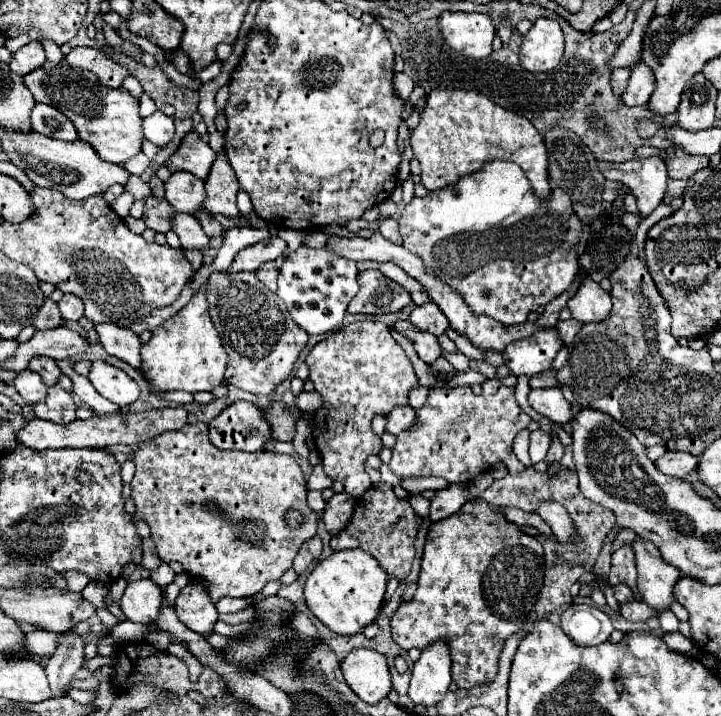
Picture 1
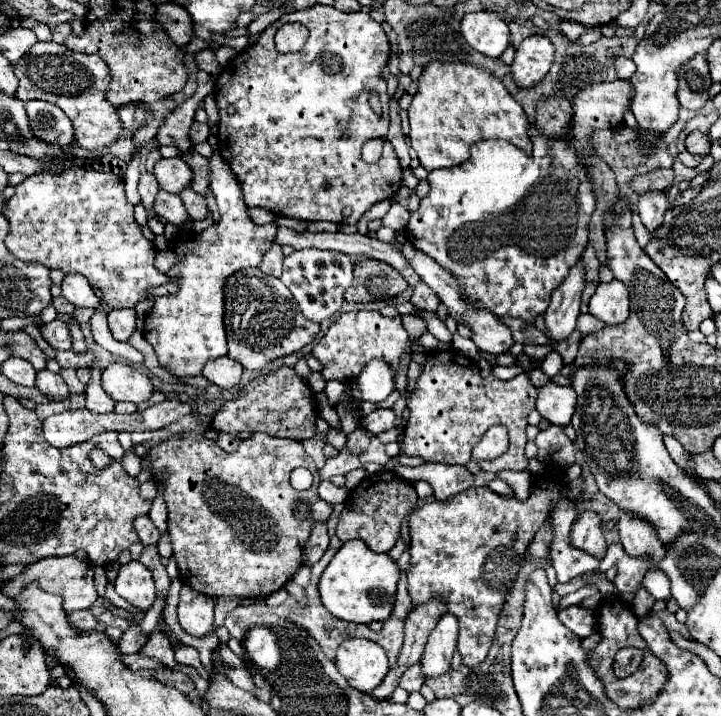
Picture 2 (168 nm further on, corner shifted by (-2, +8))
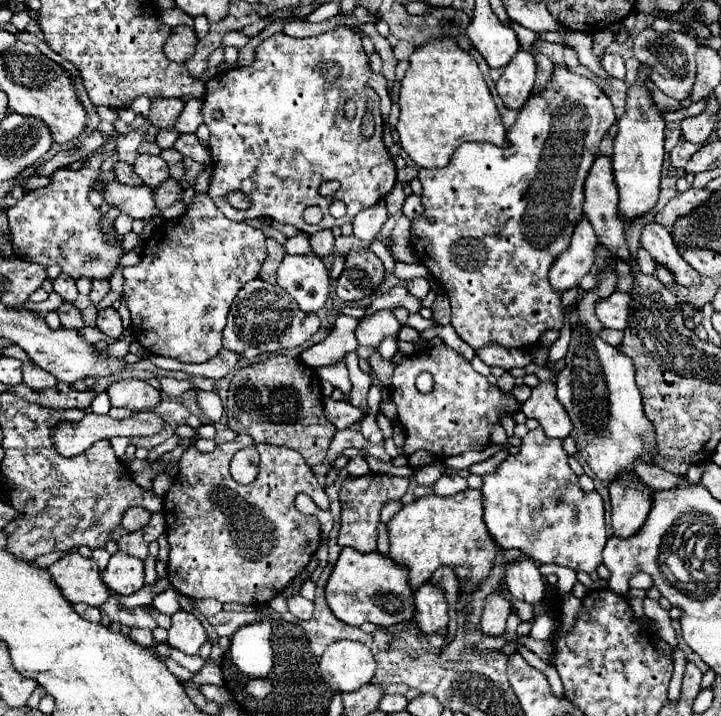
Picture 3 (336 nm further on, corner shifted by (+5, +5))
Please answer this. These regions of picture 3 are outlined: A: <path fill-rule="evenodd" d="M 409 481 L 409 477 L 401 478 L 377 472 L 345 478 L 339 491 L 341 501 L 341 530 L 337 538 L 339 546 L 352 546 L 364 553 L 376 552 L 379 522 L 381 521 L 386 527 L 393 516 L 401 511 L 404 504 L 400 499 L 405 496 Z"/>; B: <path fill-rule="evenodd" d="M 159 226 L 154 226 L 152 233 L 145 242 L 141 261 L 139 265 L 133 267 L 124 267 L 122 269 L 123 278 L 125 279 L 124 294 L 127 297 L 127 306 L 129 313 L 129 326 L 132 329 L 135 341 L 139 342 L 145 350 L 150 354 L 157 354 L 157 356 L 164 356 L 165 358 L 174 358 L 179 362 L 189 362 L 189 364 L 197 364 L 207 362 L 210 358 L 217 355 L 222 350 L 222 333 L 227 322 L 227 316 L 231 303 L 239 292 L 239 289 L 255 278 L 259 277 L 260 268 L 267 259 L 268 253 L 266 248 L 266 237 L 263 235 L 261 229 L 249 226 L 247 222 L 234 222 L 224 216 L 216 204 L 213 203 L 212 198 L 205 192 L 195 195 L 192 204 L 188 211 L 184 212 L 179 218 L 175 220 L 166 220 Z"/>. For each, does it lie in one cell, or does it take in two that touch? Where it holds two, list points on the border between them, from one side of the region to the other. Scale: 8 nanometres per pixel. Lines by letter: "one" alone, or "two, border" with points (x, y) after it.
A: two, border (399, 501), (395, 500), (387, 503), (381, 509), (379, 514), (380, 520)
B: one

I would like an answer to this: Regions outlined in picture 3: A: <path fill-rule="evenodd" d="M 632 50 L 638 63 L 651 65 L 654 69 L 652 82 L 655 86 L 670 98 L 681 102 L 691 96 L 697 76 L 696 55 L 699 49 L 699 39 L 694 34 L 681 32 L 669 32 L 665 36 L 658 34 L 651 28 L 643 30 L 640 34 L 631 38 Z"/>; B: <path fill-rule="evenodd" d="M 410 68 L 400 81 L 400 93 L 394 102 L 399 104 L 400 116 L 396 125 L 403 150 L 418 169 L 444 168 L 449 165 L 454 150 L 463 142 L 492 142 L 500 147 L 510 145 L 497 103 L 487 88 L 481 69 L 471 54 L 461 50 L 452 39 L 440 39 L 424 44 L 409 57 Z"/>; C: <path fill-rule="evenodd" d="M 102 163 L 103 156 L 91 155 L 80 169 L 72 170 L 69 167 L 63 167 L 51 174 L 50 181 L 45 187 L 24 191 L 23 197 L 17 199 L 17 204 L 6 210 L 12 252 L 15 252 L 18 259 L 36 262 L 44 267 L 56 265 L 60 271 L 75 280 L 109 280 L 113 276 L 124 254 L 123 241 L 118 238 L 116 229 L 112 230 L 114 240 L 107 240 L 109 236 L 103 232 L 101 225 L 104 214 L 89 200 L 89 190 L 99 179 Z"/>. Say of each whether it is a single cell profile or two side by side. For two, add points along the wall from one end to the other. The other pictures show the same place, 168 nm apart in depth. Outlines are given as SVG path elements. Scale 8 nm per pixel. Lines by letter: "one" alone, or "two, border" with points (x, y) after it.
A: one
B: one
C: one

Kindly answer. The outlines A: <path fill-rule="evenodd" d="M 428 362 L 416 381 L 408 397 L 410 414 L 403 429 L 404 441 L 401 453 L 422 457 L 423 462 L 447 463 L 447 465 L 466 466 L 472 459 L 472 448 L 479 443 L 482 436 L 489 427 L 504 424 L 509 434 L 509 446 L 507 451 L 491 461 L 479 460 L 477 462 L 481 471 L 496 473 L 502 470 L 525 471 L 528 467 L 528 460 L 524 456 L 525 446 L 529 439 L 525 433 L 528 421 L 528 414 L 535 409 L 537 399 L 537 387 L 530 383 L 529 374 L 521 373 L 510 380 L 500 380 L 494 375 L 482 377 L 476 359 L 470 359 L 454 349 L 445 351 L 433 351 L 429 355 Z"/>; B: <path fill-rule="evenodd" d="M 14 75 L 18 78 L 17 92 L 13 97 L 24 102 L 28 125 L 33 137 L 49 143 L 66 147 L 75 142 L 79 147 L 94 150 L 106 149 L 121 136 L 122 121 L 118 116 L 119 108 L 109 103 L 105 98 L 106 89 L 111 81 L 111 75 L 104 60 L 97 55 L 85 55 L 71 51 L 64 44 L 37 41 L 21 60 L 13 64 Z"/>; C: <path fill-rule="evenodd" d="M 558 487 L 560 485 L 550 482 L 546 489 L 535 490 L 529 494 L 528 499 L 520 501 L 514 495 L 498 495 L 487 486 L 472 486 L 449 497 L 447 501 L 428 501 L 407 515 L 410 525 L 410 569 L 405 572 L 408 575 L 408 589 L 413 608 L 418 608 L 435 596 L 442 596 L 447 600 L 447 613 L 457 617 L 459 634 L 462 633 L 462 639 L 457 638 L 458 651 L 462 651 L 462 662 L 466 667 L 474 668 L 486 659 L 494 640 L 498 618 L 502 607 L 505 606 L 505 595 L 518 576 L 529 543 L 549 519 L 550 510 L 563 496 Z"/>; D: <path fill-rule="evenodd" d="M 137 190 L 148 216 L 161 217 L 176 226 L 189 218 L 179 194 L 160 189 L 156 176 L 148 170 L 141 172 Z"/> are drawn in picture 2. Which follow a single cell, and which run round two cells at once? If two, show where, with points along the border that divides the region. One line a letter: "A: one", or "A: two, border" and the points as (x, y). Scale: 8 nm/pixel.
A: one
B: two, border (24, 102), (31, 99), (40, 99), (55, 104), (71, 123), (75, 141)
C: one
D: two, border (160, 189), (152, 203), (152, 211), (157, 216)

